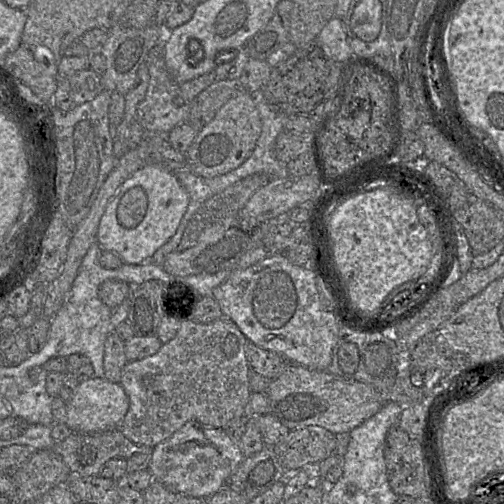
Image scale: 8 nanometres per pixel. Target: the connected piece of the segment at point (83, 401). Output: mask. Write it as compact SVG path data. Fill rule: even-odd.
M93 377L79 383L74 396L67 402L66 424L72 433L97 433L118 428L129 408L129 398L120 383Z

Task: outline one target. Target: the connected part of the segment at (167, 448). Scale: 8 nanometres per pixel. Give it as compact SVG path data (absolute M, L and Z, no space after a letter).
M188 421L168 439L152 448L149 471L153 481L162 483L174 492L208 499L226 485L243 459L239 442L232 440L223 428Z

